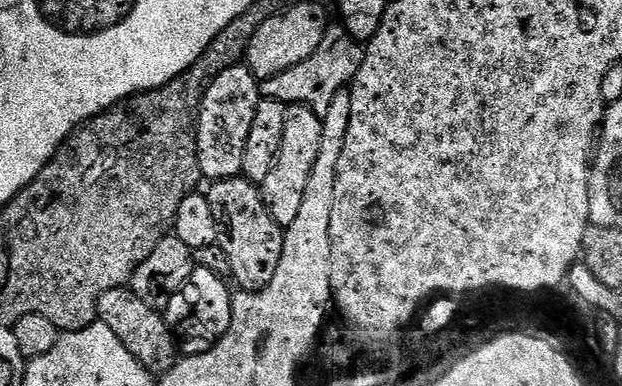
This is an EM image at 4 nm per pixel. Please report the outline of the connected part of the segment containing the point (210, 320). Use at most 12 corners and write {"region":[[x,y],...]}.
{"region":[[195,267],[165,301],[181,351],[209,352],[232,322],[231,285]]}

